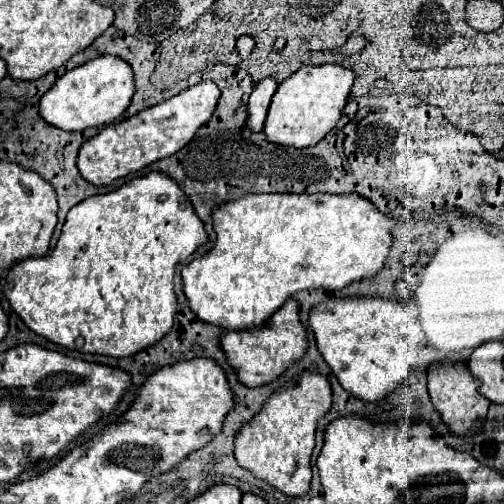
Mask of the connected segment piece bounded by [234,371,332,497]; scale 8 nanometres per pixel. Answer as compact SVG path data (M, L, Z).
M302 373L302 377L278 389L264 405L264 409L242 427L236 437L236 461L254 477L266 481L288 497L302 497L310 491L310 457L314 451L314 437L318 421L332 407L330 383L316 373Z

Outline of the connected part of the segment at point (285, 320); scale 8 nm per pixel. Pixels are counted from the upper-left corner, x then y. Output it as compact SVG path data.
M288 299L288 303L284 303L284 307L280 307L280 311L276 311L262 329L228 331L220 343L244 385L248 383L248 387L260 387L272 383L308 351L308 331L300 321L300 303L296 299Z

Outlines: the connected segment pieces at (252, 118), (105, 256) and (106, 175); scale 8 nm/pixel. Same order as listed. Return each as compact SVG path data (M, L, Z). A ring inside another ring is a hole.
M272 77L256 83L256 87L250 95L250 103L248 103L248 127L252 127L252 131L262 131L266 111L268 111L268 105L270 105L270 99L272 99L276 87L278 87L278 83Z
M154 171L128 181L112 193L88 197L84 203L72 207L56 249L42 259L26 259L14 265L2 293L22 321L48 341L84 353L130 357L158 343L172 329L178 307L174 295L176 267L202 249L206 241L204 223L200 223L196 211L192 211L188 195L184 195L166 173ZM78 339L82 339L80 347L76 343Z
M202 81L188 87L180 95L166 99L154 107L140 111L136 117L128 117L102 129L96 137L88 139L78 153L78 169L84 179L94 185L110 185L112 181L126 177L128 173L140 171L142 167L170 157L190 143L198 127L208 123L220 99L220 89L212 81Z

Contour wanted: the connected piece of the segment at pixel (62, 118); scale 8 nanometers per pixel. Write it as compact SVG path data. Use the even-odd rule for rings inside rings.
M96 57L88 63L64 73L48 93L40 99L40 115L54 127L64 131L84 131L114 123L122 117L134 97L136 85L132 69L120 57Z

